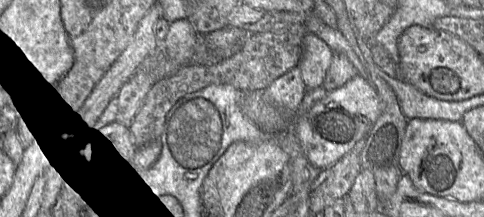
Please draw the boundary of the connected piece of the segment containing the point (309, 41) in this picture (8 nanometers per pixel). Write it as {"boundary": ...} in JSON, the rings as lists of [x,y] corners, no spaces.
{"boundary":[[[308,33],[302,37],[302,55],[297,65],[307,88],[323,86],[334,51],[320,37]]]}

